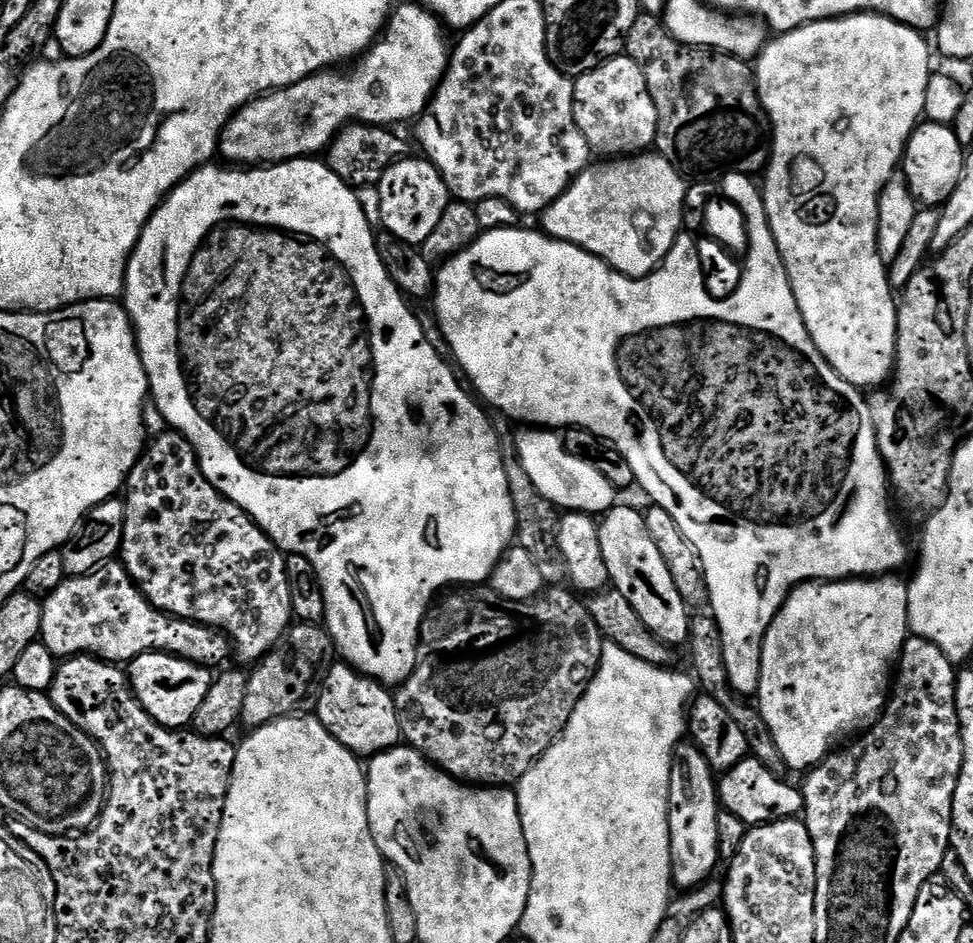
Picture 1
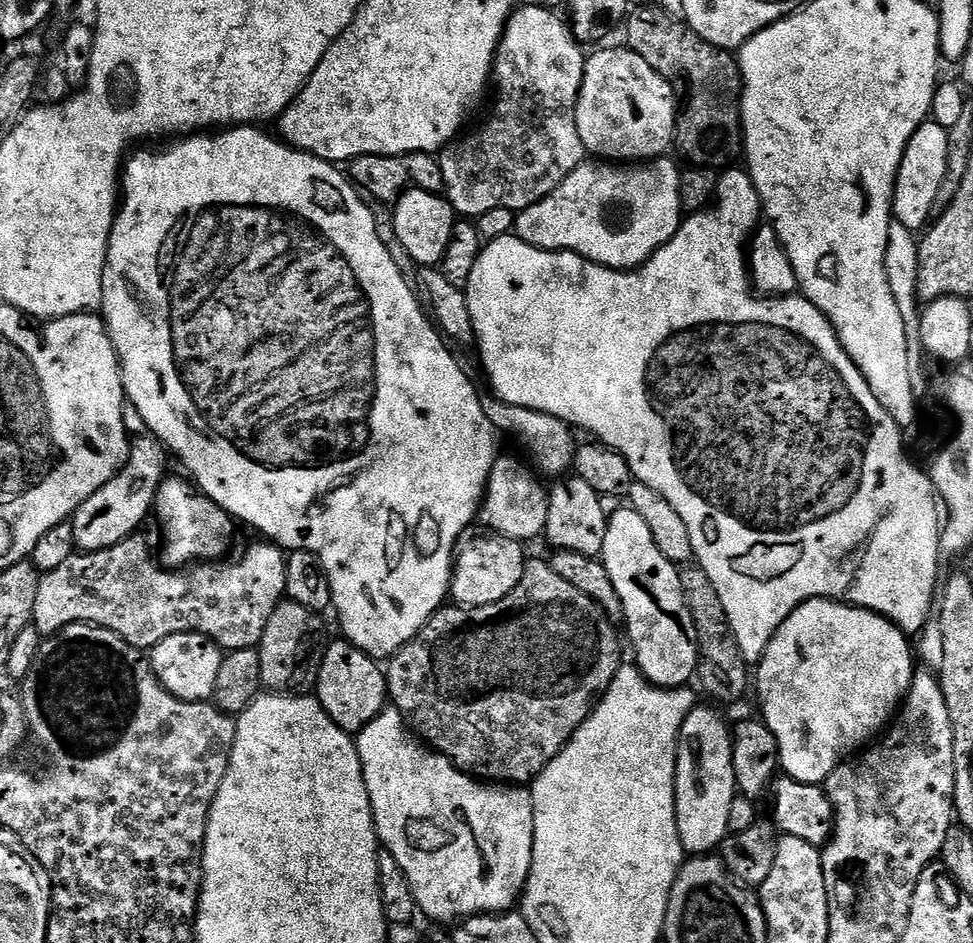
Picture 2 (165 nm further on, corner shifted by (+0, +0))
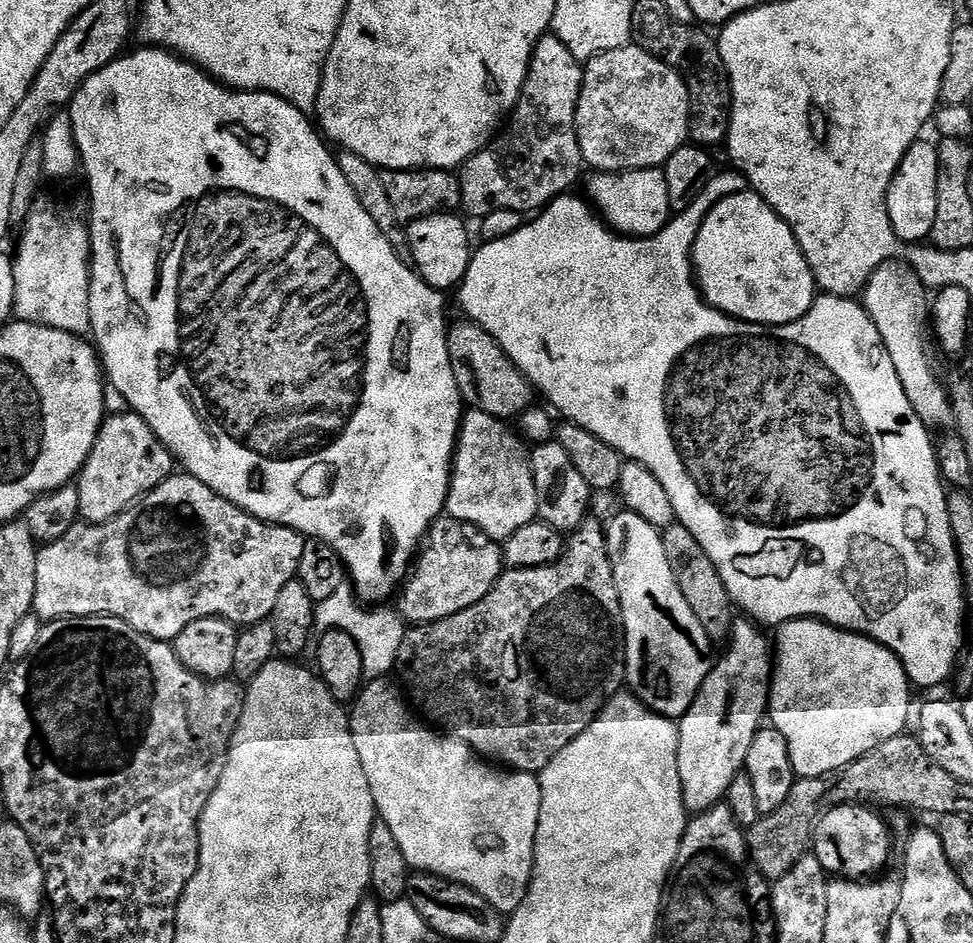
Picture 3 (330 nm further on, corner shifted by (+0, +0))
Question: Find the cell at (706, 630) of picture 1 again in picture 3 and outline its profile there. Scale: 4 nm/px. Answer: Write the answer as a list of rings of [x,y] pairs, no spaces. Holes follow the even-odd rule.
[[[679,522],[663,529],[661,536],[667,561],[670,562],[675,581],[678,582],[679,589],[682,590],[683,598],[689,603],[690,610],[693,611],[698,622],[702,623],[703,630],[714,644],[725,643],[732,633],[734,623],[732,612],[734,613],[734,610],[717,567],[710,560],[710,556],[706,554],[706,550],[694,538],[694,534]]]

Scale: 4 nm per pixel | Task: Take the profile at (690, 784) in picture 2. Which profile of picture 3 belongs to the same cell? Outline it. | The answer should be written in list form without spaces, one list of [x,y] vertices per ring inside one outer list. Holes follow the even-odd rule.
[[[740,618],[732,625],[731,636],[726,641],[724,657],[712,665],[706,682],[698,690],[690,710],[680,717],[678,738],[678,778],[682,782],[682,798],[685,809],[695,814],[716,807],[727,797],[730,782],[739,772],[744,771],[746,754],[750,754],[750,742],[754,734],[765,723],[770,708],[770,685],[774,671],[774,652],[770,640],[763,636],[761,629],[751,619]]]

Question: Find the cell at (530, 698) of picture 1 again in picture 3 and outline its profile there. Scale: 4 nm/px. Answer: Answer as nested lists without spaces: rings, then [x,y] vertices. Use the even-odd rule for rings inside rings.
[[[595,518],[585,520],[575,532],[567,537],[563,556],[553,564],[547,564],[541,568],[508,568],[501,572],[498,582],[492,587],[490,594],[482,598],[482,602],[474,602],[474,606],[466,610],[458,610],[458,614],[450,614],[450,618],[409,627],[402,640],[401,649],[398,650],[395,671],[400,672],[401,681],[399,680],[399,683],[411,707],[429,725],[439,726],[447,735],[470,746],[477,757],[501,769],[533,774],[543,772],[546,766],[550,766],[553,758],[562,750],[566,750],[566,746],[570,746],[574,738],[578,738],[578,734],[582,734],[592,725],[600,711],[604,709],[604,705],[626,684],[624,619],[622,618],[620,595],[614,582],[614,570],[608,553],[605,525],[599,524]]]

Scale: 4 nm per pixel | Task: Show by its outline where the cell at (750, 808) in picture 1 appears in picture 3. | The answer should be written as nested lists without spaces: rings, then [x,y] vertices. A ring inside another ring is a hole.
[[[843,804],[815,821],[811,851],[829,877],[863,882],[883,873],[880,871],[892,856],[892,836],[883,818],[872,811],[876,810],[859,804]]]

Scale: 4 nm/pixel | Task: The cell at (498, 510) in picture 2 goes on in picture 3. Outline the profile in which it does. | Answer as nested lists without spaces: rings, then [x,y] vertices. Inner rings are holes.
[[[469,409],[460,421],[460,436],[456,440],[456,454],[452,458],[452,481],[448,487],[447,515],[459,520],[461,525],[478,526],[489,539],[503,542],[510,534],[537,519],[537,487],[531,466],[531,457],[525,441],[505,421]]]

